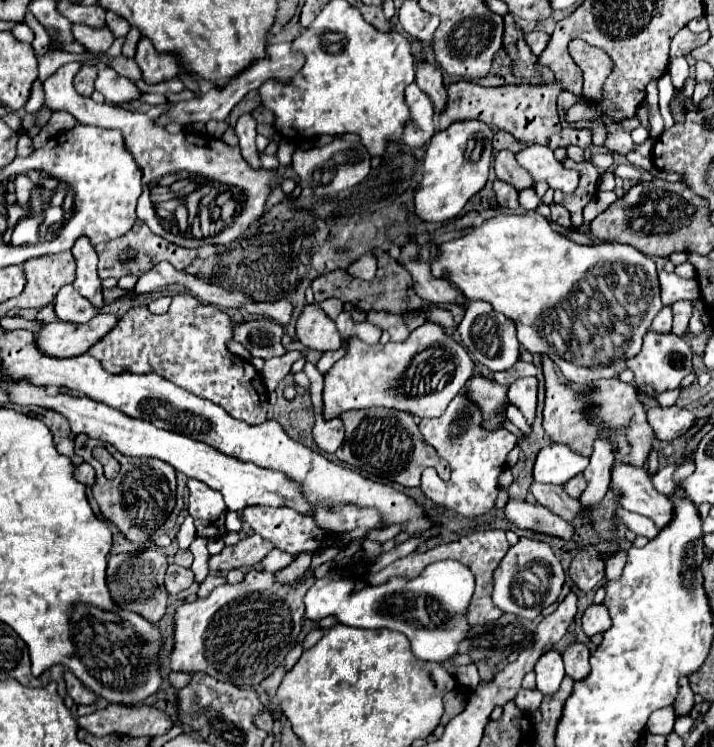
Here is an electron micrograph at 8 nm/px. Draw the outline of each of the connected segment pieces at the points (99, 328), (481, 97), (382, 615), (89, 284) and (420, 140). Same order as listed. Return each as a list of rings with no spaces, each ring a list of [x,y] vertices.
[[[97,314],[85,326],[65,326],[65,322],[51,322],[39,334],[35,334],[35,344],[43,354],[51,358],[73,358],[85,354],[97,340],[101,340],[113,326],[117,316]]]
[[[457,80],[449,86],[449,100],[443,112],[439,114],[439,130],[445,130],[451,122],[461,118],[477,118],[481,122],[493,122],[497,128],[507,130],[521,142],[541,144],[551,150],[567,148],[571,144],[587,148],[591,146],[591,132],[577,130],[571,126],[561,126],[557,114],[557,96],[561,88],[553,84],[523,84],[523,86],[501,86],[501,88],[483,88],[469,80]]]
[[[441,560],[429,564],[417,578],[391,576],[381,586],[363,586],[355,590],[351,578],[319,578],[305,594],[305,616],[321,620],[335,616],[337,622],[355,628],[387,628],[409,638],[411,650],[417,658],[443,664],[459,654],[459,642],[469,636],[467,608],[475,590],[473,572],[457,560]]]
[[[79,238],[73,246],[73,256],[77,262],[77,278],[73,288],[87,298],[95,308],[103,308],[105,300],[101,294],[101,278],[97,274],[97,252],[87,238]]]
[[[415,82],[411,86],[407,86],[405,100],[411,110],[411,122],[407,122],[407,126],[405,126],[403,142],[411,148],[417,148],[417,146],[423,146],[435,132],[435,126],[433,126],[435,108],[433,108],[433,102],[429,100],[429,96]]]

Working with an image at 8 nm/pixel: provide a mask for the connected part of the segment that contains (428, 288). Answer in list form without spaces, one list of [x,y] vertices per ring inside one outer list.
[[[407,242],[401,248],[401,260],[405,262],[405,268],[413,276],[413,288],[415,288],[417,296],[431,302],[431,304],[447,304],[447,302],[451,302],[451,304],[467,306],[467,298],[461,292],[457,292],[449,282],[433,278],[431,270],[429,270],[429,264],[419,262],[415,258],[415,254],[417,254],[417,244],[415,242]]]

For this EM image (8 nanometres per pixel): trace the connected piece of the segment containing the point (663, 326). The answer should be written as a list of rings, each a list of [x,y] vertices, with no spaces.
[[[663,306],[661,312],[655,316],[653,320],[653,330],[665,330],[665,332],[671,332],[671,306]]]

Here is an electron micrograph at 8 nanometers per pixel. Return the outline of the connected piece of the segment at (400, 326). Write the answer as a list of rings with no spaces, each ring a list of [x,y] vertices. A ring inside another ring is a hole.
[[[367,314],[367,322],[383,328],[385,332],[391,334],[391,340],[395,342],[405,342],[409,338],[409,328],[405,326],[401,316],[393,316],[393,314]]]

